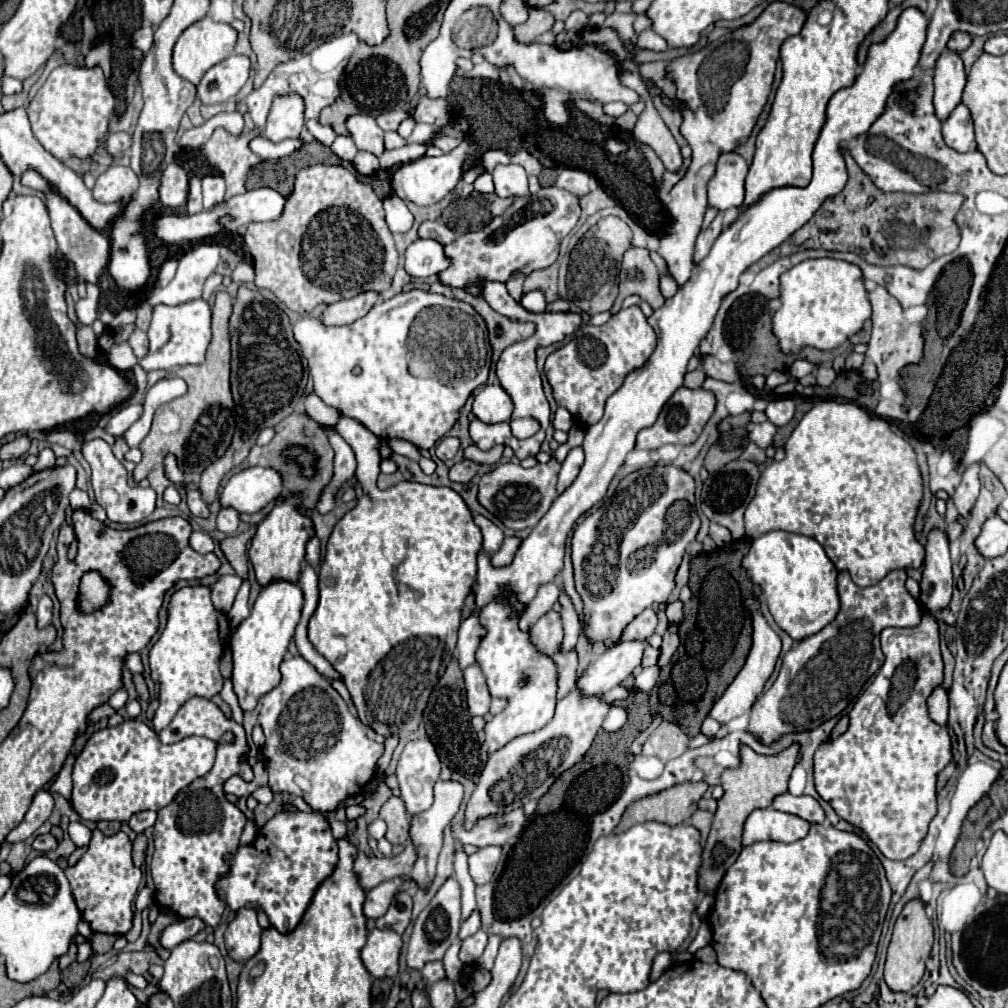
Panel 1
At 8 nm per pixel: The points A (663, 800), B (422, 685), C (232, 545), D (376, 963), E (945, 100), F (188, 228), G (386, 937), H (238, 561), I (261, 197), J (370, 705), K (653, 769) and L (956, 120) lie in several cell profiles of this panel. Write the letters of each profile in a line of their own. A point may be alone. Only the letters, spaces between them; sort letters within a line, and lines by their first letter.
A
B J
C H
D G
E
F I
K
L

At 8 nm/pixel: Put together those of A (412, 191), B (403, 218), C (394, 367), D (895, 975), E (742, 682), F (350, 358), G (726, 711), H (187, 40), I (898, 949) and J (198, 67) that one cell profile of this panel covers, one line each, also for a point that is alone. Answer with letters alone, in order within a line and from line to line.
A
B
C F
D I
E G
H J

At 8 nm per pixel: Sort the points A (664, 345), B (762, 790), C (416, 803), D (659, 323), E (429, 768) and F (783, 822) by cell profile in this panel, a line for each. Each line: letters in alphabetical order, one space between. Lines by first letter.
A D
B
C E
F

